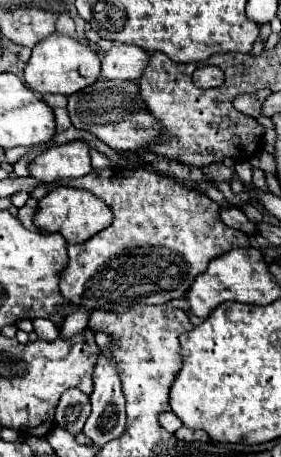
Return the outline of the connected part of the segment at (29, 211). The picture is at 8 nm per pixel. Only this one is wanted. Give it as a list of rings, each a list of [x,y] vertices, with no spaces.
[[[29,198],[29,202],[23,206],[23,208],[19,208],[19,222],[25,226],[25,228],[29,228],[29,230],[39,230],[35,224],[33,224],[33,218],[35,218],[35,210],[37,210],[37,200],[33,200],[33,198]]]

